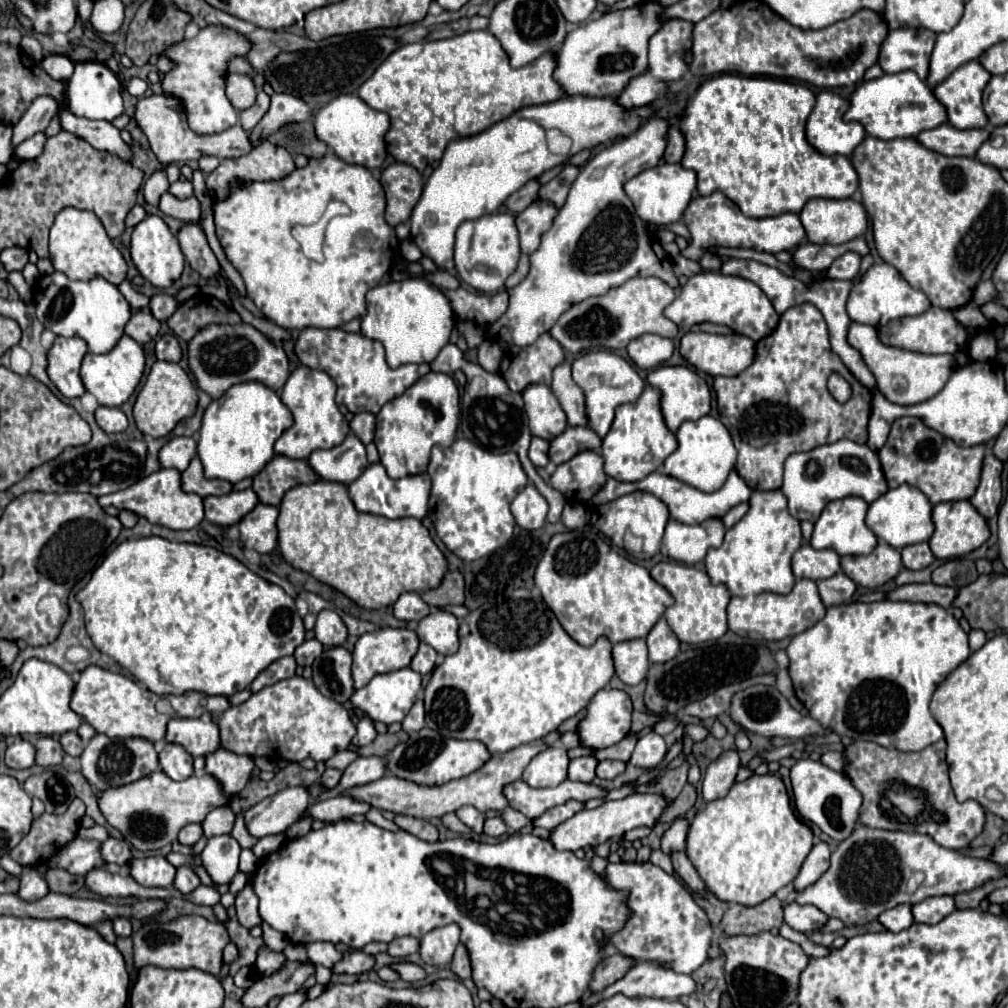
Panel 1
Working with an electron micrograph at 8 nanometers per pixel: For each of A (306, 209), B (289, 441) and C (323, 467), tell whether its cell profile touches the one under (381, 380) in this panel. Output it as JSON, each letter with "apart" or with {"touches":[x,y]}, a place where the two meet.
{"A":{"touches":[319,326]},"B":{"touches":[329,376]},"C":"apart"}

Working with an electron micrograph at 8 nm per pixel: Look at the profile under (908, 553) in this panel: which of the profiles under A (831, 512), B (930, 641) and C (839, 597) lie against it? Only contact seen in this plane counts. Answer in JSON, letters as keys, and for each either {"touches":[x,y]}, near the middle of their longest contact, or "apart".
{"A":"apart","B":"apart","C":"apart"}

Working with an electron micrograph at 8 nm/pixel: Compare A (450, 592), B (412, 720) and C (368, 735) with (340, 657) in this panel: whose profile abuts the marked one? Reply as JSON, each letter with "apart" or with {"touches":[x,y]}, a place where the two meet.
{"A":"apart","B":"apart","C":"apart"}

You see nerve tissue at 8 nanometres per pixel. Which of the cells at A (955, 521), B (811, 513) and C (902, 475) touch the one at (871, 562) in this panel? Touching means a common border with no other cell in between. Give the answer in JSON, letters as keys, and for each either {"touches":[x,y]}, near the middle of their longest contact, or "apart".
{"A":"apart","B":"apart","C":"apart"}

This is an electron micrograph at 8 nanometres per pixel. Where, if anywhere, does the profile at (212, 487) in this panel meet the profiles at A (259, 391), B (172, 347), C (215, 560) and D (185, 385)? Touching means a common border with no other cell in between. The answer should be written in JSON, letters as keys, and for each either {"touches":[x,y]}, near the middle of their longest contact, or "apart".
{"A":{"touches":[211,478]},"B":"apart","C":"apart","D":"apart"}

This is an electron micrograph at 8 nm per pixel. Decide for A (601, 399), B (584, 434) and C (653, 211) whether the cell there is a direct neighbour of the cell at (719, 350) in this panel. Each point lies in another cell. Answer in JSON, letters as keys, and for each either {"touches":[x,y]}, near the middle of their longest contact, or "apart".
{"A":"apart","B":"apart","C":"apart"}

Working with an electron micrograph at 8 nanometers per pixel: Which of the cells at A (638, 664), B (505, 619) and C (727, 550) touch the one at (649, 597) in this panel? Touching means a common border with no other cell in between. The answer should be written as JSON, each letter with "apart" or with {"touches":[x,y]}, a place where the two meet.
{"A":{"touches":[629,639]},"B":{"touches":[563,626]},"C":"apart"}

